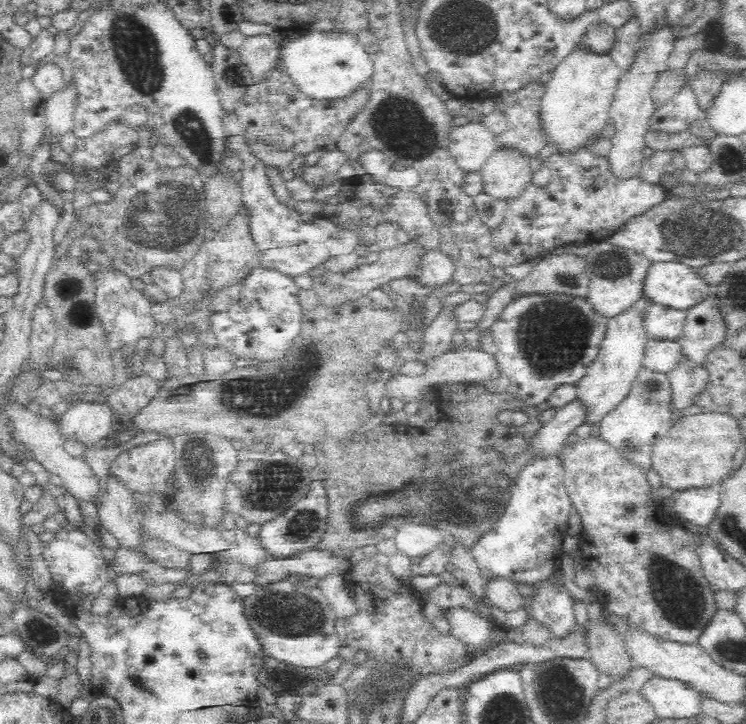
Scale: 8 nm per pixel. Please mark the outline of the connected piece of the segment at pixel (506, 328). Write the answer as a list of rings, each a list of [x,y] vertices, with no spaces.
[[[526,296],[510,302],[490,328],[479,332],[476,350],[489,354],[495,364],[495,373],[478,382],[479,386],[490,394],[511,395],[526,406],[537,408],[550,398],[556,388],[562,388],[562,385],[576,386],[580,382],[587,368],[598,358],[607,328],[608,319],[598,316],[587,298]]]

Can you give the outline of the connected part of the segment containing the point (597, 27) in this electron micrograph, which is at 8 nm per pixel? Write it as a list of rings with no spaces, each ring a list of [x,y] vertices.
[[[596,20],[586,26],[584,34],[574,42],[574,53],[586,55],[605,56],[610,53],[612,42],[615,36],[616,27],[604,20]]]

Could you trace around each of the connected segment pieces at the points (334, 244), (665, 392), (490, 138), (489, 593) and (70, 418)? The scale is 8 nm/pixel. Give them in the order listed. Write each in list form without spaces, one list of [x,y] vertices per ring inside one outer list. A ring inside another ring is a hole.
[[[236,134],[227,140],[229,142],[227,153],[242,160],[243,178],[240,187],[243,203],[256,207],[250,228],[254,242],[261,252],[262,269],[278,272],[282,277],[294,281],[298,276],[304,276],[305,273],[326,262],[328,258],[355,253],[357,238],[351,232],[336,228],[323,217],[300,214],[292,206],[278,202],[265,182],[264,163],[251,153],[241,134]]]
[[[641,366],[624,400],[610,412],[610,416],[602,420],[602,426],[599,426],[595,434],[600,436],[600,440],[604,440],[610,449],[622,455],[624,460],[646,474],[651,469],[652,446],[658,436],[670,430],[670,420],[674,419],[672,412],[675,411],[671,382],[667,375]]]
[[[477,119],[466,126],[452,128],[447,147],[465,173],[477,172],[494,152],[494,139],[495,135]]]
[[[494,580],[485,586],[485,601],[491,608],[512,614],[529,609],[529,598],[518,592],[517,585],[509,580]]]
[[[94,402],[70,406],[57,427],[64,442],[78,442],[86,447],[99,446],[116,432],[112,429],[110,410]]]

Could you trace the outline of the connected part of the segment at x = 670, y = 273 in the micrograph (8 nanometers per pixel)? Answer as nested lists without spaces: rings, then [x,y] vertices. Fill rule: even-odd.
[[[653,262],[642,283],[643,298],[648,304],[680,312],[696,306],[710,289],[694,269],[666,262]]]

